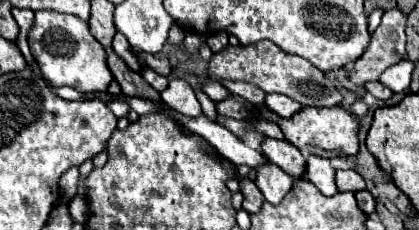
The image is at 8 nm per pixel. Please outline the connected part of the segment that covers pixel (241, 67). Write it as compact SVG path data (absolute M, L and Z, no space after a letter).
M258 41L252 45L236 45L236 51L232 51L232 45L224 47L220 53L214 53L210 59L208 77L214 81L230 79L230 81L248 81L260 87L264 93L282 93L292 97L294 101L302 103L304 107L336 107L342 105L342 93L328 81L326 73L316 69L310 61L290 55L282 51L272 41Z

